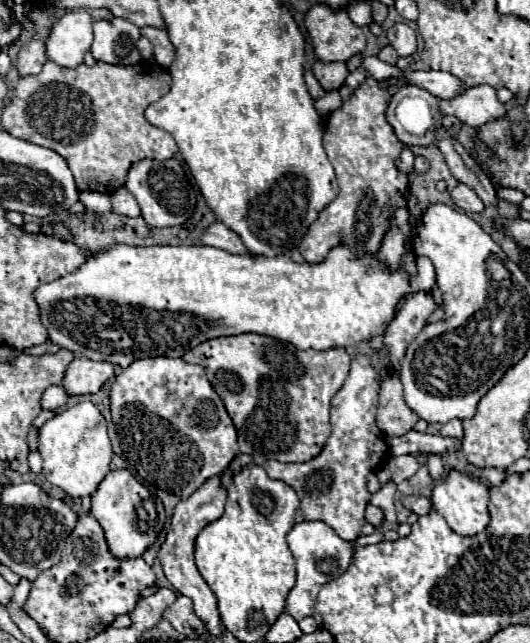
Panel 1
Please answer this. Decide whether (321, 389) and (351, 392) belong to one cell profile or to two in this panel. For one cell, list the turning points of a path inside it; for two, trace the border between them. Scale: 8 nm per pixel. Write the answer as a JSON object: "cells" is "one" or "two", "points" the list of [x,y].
{"cells":"two","points":[[325,445],[331,433],[331,423],[329,420],[331,400],[344,386],[348,378],[351,362],[353,361],[352,355]]}

